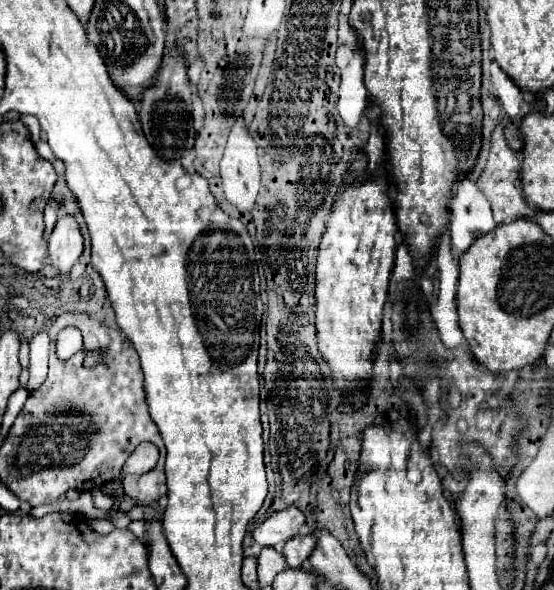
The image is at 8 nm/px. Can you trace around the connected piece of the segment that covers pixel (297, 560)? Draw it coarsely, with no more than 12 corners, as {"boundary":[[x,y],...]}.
{"boundary":[[316,535],[294,537],[284,545],[290,569],[298,569],[314,551]]}

